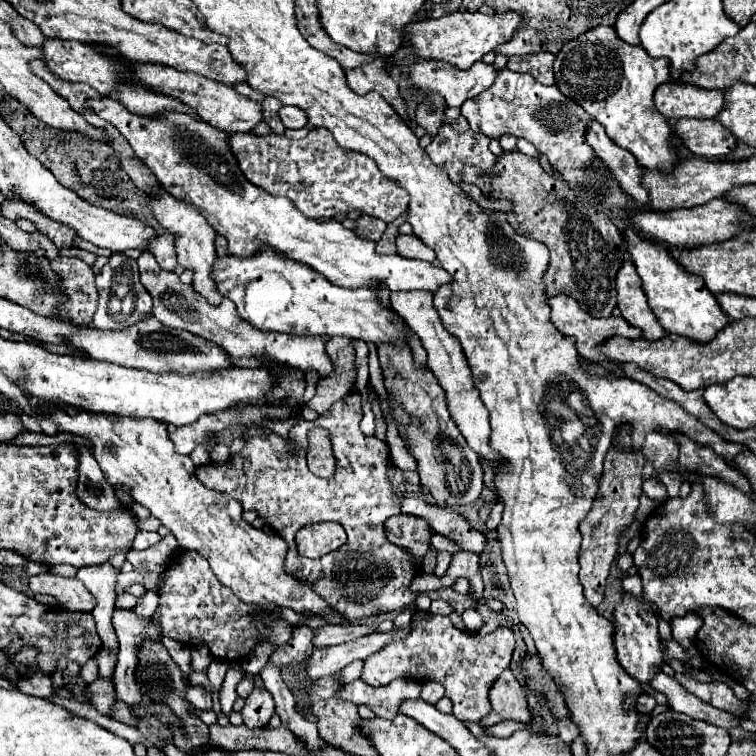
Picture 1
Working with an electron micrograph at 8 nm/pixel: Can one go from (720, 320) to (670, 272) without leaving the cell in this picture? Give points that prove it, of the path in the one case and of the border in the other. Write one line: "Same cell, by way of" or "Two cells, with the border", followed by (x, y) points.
Same cell, by way of (689, 311)

